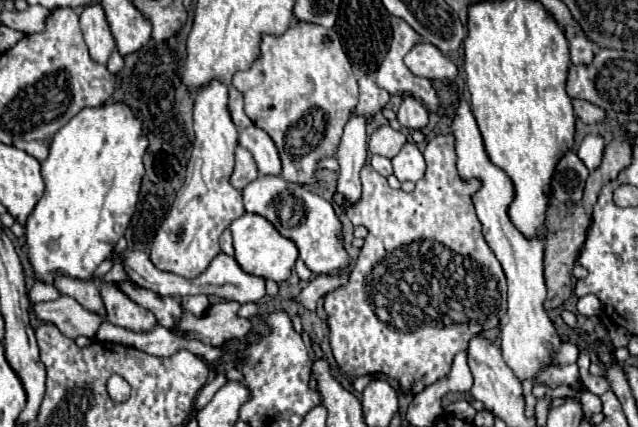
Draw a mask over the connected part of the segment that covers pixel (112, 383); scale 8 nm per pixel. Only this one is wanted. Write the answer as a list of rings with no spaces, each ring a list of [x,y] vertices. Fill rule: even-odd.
[[[114,375],[108,381],[108,395],[112,401],[126,401],[130,397],[130,385],[122,377]]]

